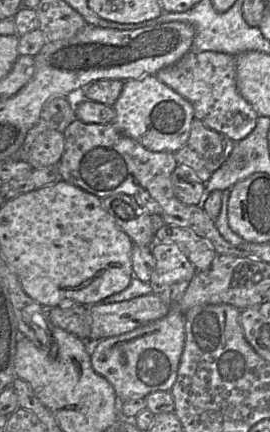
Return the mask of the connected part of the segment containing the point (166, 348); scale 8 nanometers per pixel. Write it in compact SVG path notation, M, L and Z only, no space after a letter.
M179 281L158 288L157 293L161 300L169 306L170 310L163 318L139 327L122 335L105 338L93 343L90 348L91 364L94 371L105 378L114 388L119 402L129 401L137 398L145 398L148 394L156 391L170 391L177 378L177 372L181 355L185 345L185 313L180 310L179 302L190 281Z

